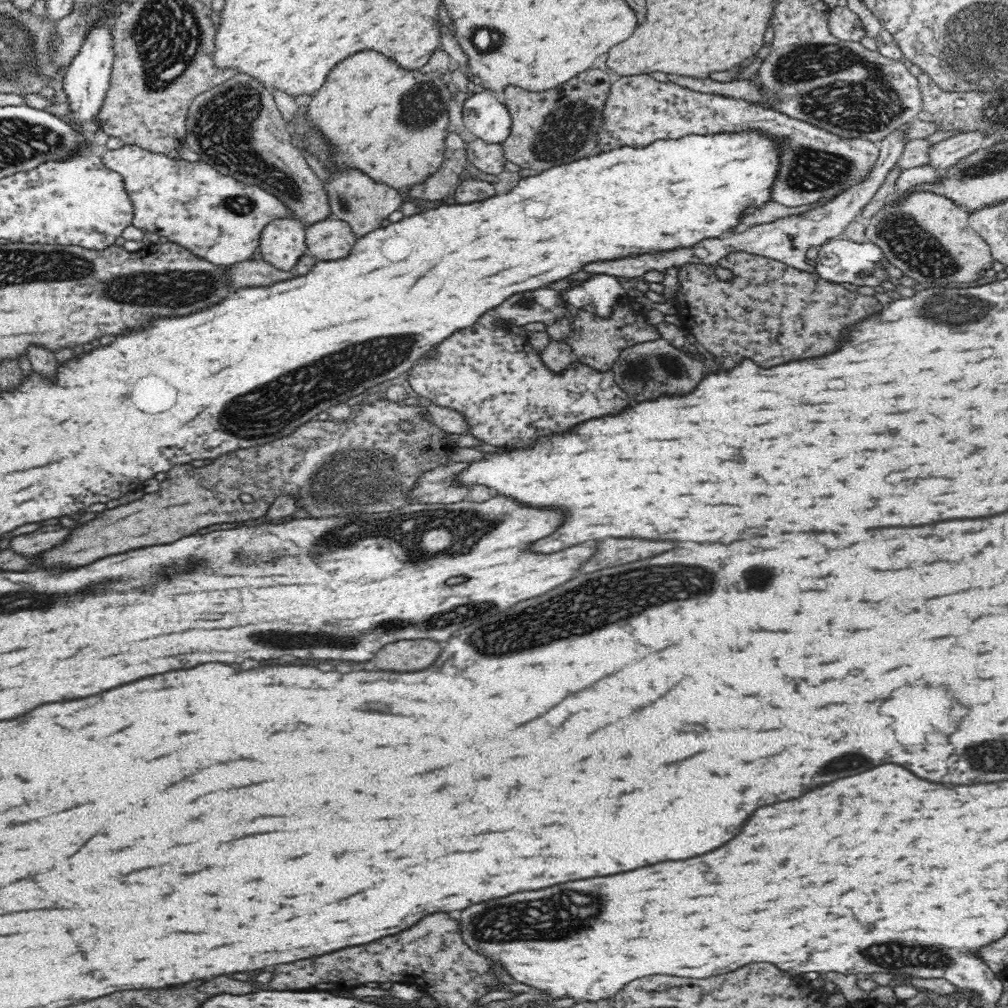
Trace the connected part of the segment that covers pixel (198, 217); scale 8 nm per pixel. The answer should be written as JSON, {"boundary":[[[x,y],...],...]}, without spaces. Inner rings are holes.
{"boundary":[[[129,144],[107,150],[102,164],[122,177],[132,205],[131,224],[164,236],[212,265],[228,267],[250,259],[259,245],[262,229],[282,218],[298,219],[284,201],[258,186],[242,186],[219,173],[206,161],[173,159]]]}

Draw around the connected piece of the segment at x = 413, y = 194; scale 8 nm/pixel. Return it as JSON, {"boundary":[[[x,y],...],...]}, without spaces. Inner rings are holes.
{"boundary":[[[456,133],[446,136],[444,160],[439,170],[421,183],[409,186],[408,198],[418,200],[442,200],[454,192],[462,181],[461,172],[469,166],[465,142]]]}

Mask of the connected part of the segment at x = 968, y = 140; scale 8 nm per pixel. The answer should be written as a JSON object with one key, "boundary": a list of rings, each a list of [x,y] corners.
{"boundary":[[[966,132],[930,145],[926,154],[930,165],[936,169],[946,170],[958,164],[962,158],[990,144],[993,142],[989,138],[984,139],[981,132]]]}

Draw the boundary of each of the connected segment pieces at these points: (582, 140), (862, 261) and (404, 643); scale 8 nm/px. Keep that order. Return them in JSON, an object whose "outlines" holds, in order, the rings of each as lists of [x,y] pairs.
{"outlines":[[[[589,68],[573,76],[568,82],[540,91],[529,91],[520,86],[503,88],[504,104],[510,111],[508,136],[501,142],[503,155],[521,168],[545,171],[598,154],[597,130],[601,123],[601,108],[612,80],[606,71]]],[[[827,238],[820,246],[818,256],[816,256],[815,272],[818,273],[825,280],[831,282],[838,282],[859,286],[878,286],[883,280],[888,280],[887,272],[880,266],[880,260],[884,257],[884,253],[879,250],[878,246],[872,243],[863,242],[856,243],[850,239],[842,238]]],[[[400,640],[382,646],[374,656],[380,670],[422,670],[436,660],[440,644],[432,640]]]]}

